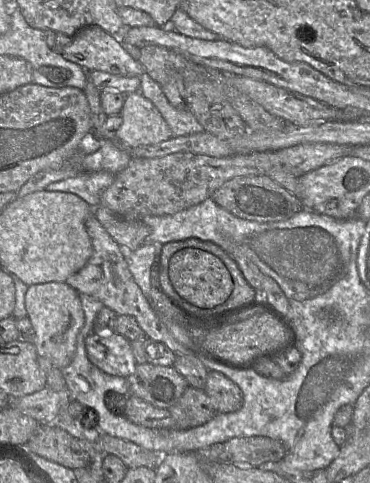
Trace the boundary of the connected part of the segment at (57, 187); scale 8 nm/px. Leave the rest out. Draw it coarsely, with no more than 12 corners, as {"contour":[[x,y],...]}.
{"contour":[[101,170],[50,183],[48,191],[69,192],[91,208],[114,174]]}

